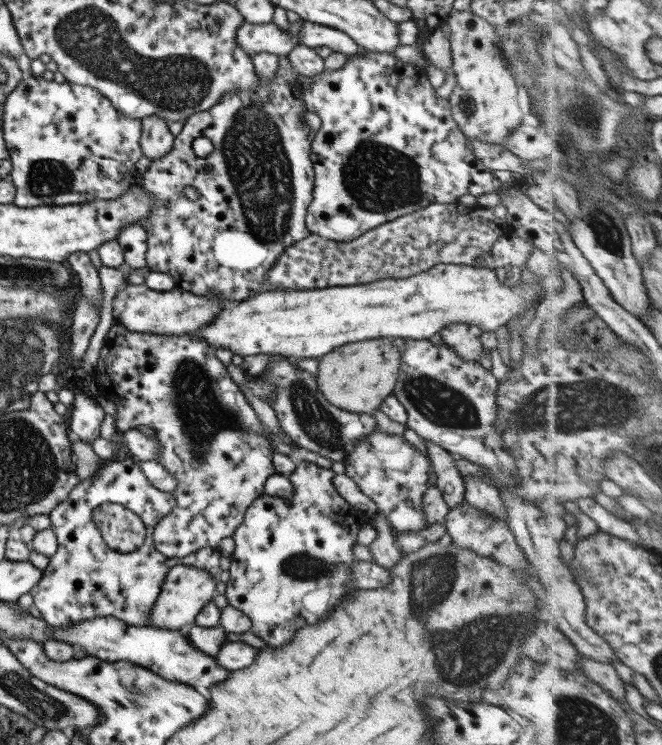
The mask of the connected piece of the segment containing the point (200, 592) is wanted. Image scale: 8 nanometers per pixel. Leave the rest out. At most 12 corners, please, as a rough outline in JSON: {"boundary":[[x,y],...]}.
{"boundary":[[173,566],[150,627],[180,630],[216,595],[206,570]]}

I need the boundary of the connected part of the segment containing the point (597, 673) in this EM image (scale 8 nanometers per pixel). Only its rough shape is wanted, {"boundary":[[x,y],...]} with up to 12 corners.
{"boundary":[[584,656],[583,672],[619,701],[628,696],[626,682],[612,664]]}

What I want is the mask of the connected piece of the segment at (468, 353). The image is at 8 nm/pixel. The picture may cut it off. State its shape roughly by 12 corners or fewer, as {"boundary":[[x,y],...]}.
{"boundary":[[448,324],[442,342],[461,360],[480,363],[490,356],[482,328]]}

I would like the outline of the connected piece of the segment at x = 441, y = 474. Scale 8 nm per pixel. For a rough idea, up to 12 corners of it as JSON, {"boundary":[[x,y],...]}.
{"boundary":[[424,440],[436,486],[448,510],[465,502],[463,476],[453,455]]}

